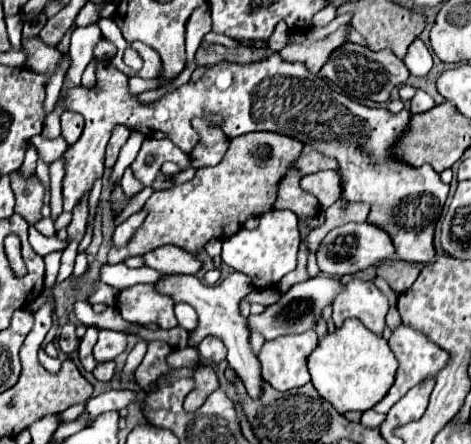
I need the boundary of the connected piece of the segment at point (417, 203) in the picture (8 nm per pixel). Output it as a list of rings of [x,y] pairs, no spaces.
[[[279,53],[257,61],[249,65],[239,65],[239,63],[219,63],[213,65],[197,83],[187,83],[181,85],[179,89],[167,93],[155,103],[143,105],[135,99],[135,95],[129,93],[127,87],[127,75],[119,73],[115,67],[109,63],[99,61],[97,65],[97,89],[85,89],[81,85],[69,87],[67,95],[61,99],[61,103],[77,111],[85,117],[85,129],[79,141],[65,151],[67,159],[67,173],[63,179],[63,211],[71,213],[77,203],[93,189],[95,181],[103,177],[103,153],[105,145],[109,141],[109,135],[115,125],[125,125],[131,131],[139,131],[145,137],[155,137],[155,139],[165,139],[169,137],[179,149],[185,153],[191,153],[195,143],[199,141],[197,131],[191,127],[191,121],[195,117],[207,117],[207,115],[217,115],[221,117],[221,129],[229,139],[245,135],[249,131],[275,131],[293,139],[299,139],[303,145],[311,145],[315,151],[321,155],[327,155],[339,163],[339,177],[341,177],[341,197],[345,201],[361,201],[367,203],[369,217],[367,223],[373,223],[375,227],[383,229],[395,247],[395,255],[403,261],[409,263],[431,263],[435,259],[435,245],[433,245],[433,235],[435,235],[435,223],[441,215],[441,209],[445,205],[445,199],[449,195],[449,185],[441,181],[441,175],[431,167],[431,165],[421,165],[413,167],[409,163],[403,163],[395,159],[393,149],[401,141],[401,137],[409,131],[409,111],[403,109],[401,113],[391,113],[389,109],[371,109],[365,105],[359,105],[323,83],[321,77],[309,73],[303,63],[287,63],[279,57]]]

